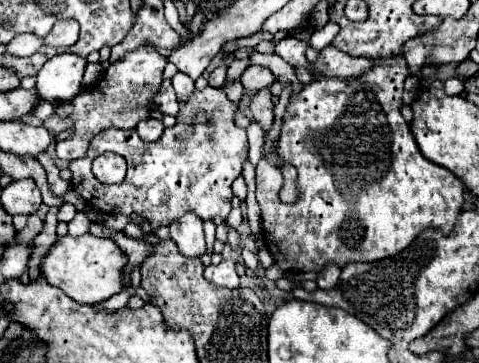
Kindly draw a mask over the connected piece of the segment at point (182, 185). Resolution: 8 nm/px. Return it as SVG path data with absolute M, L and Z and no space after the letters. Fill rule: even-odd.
M207 86L205 90L195 90L187 100L179 102L179 114L175 126L165 128L163 136L157 142L143 142L135 130L103 130L103 134L97 134L91 140L87 156L69 164L69 170L73 174L71 186L85 200L87 208L101 210L107 214L113 212L125 216L139 214L151 224L153 230L179 220L183 214L187 214L187 210L195 210L195 214L201 218L215 218L215 216L227 218L233 198L231 182L237 176L241 176L241 166L247 160L245 130L237 128L233 122L237 110L239 106L225 96L223 88ZM99 152L117 152L127 160L127 176L121 184L101 184L93 176L91 162L93 158L99 156Z

